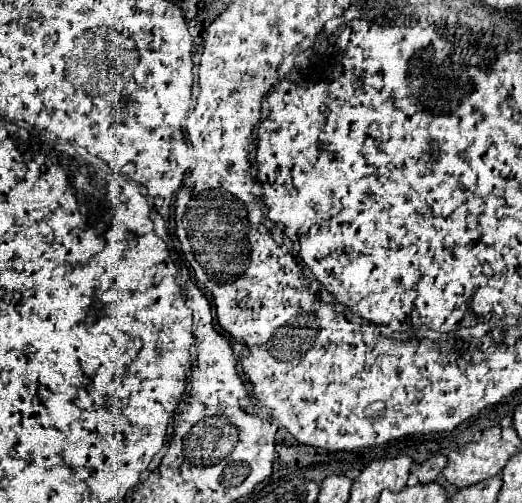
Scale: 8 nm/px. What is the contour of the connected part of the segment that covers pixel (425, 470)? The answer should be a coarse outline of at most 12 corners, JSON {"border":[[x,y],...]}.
{"border":[[445,454],[425,460],[417,478],[421,484],[435,482],[447,466]]}

